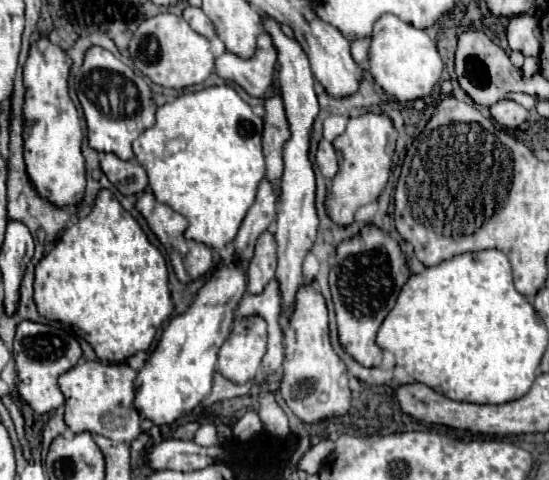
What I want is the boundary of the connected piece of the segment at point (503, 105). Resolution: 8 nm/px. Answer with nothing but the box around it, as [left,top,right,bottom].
[490,100,530,128]

